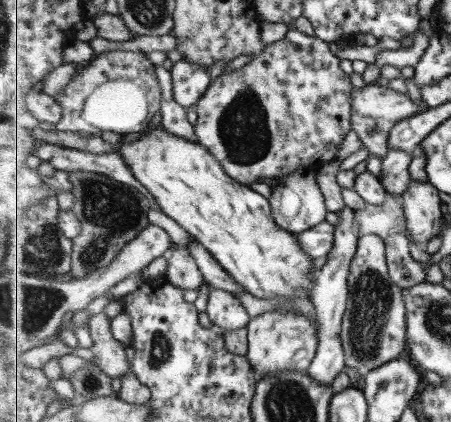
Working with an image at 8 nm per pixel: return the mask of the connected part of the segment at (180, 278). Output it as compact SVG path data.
M179 246L168 254L166 279L176 287L198 289L206 283L202 270L196 263L196 258L191 255L186 246Z

